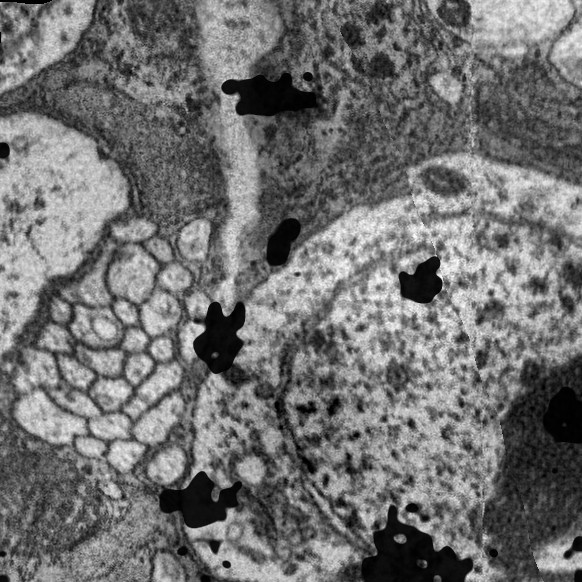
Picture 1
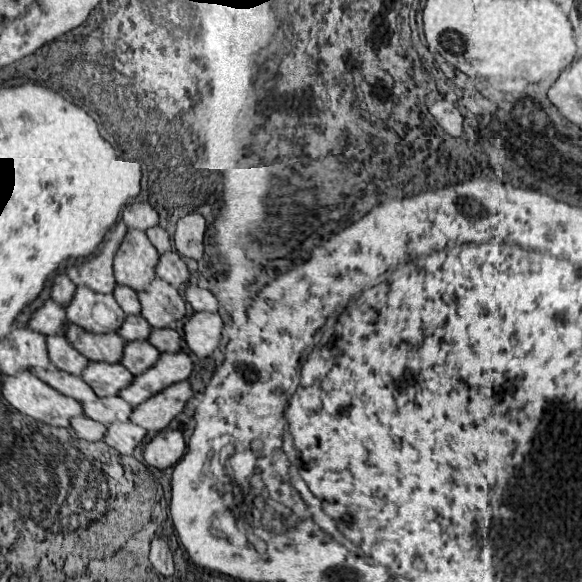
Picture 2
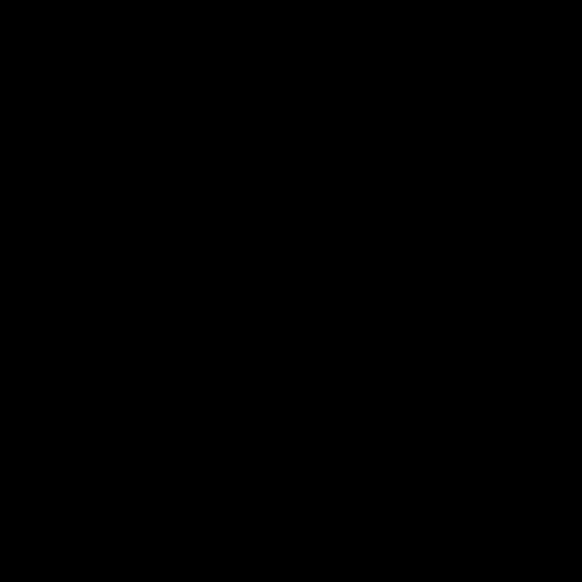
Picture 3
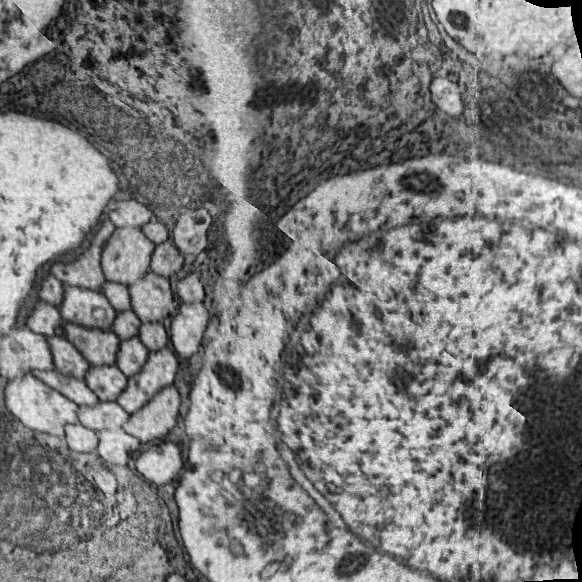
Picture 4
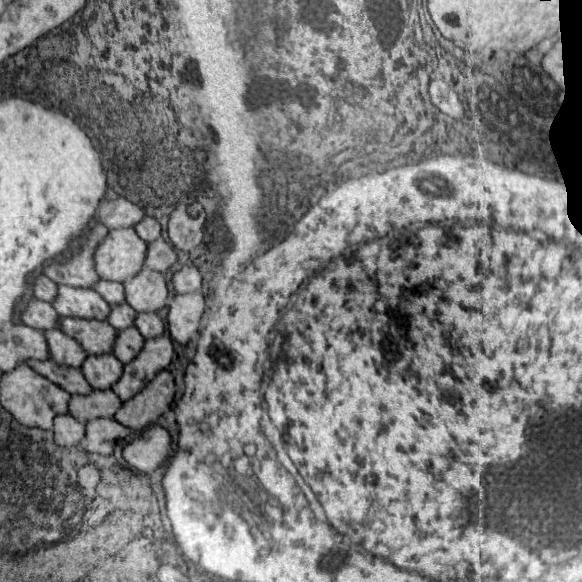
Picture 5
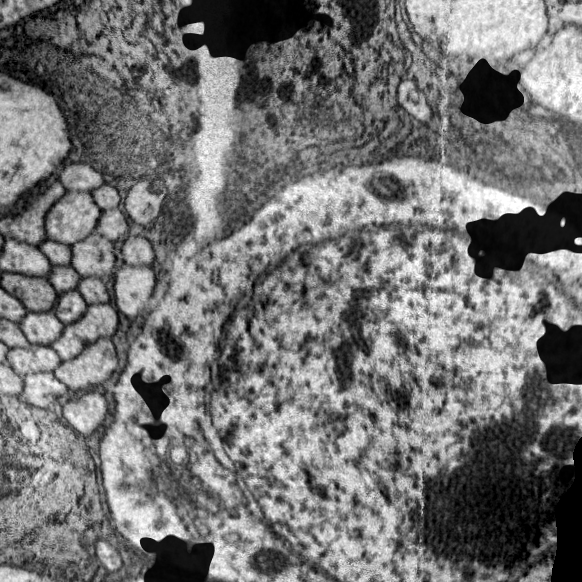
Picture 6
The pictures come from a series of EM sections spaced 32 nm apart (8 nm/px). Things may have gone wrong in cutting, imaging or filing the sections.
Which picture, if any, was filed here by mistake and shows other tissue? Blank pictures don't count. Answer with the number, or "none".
none

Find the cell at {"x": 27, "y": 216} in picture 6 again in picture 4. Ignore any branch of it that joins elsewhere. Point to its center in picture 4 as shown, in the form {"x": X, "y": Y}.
{"x": 86, "y": 272}

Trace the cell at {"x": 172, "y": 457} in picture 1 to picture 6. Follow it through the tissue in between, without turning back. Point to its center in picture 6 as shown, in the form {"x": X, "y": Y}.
{"x": 85, "y": 415}

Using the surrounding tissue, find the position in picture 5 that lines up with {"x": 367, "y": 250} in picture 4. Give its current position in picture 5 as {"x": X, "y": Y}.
{"x": 392, "y": 247}

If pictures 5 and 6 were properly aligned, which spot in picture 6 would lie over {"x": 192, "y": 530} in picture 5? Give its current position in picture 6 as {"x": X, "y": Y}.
{"x": 125, "y": 503}

